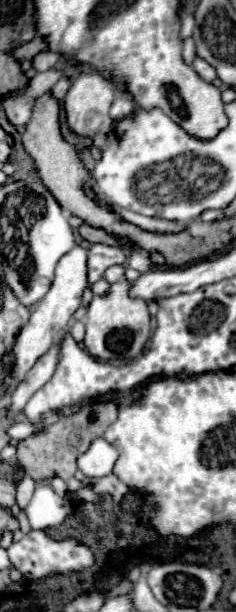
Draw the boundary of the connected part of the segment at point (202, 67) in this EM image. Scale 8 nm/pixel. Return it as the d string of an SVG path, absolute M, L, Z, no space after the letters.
M194 58L192 66L194 66L194 70L196 70L206 82L214 82L214 78L216 78L216 70L214 70L208 62L204 62L202 58Z

